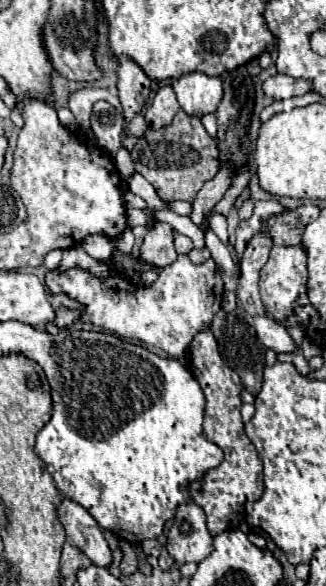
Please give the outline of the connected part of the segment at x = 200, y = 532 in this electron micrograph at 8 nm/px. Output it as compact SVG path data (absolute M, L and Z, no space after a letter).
M195 503L177 509L167 533L167 551L175 563L199 563L213 551L213 537L205 527L205 513Z

